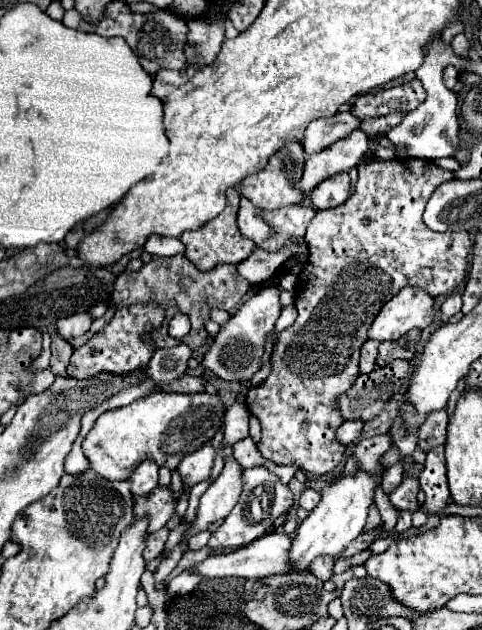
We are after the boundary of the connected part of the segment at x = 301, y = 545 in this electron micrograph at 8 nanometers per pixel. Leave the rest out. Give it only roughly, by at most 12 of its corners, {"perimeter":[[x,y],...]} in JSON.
{"perimeter":[[360,470],[320,492],[290,558],[338,556],[362,532],[382,474]]}

